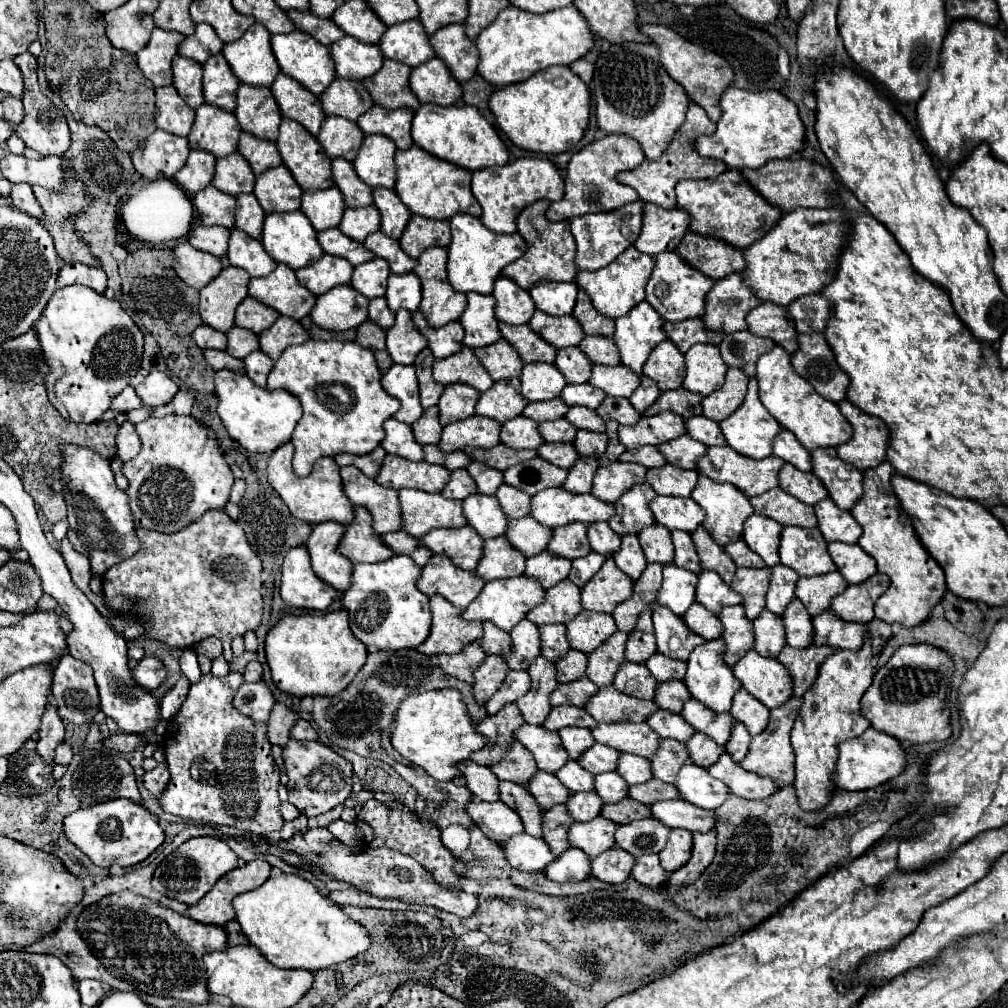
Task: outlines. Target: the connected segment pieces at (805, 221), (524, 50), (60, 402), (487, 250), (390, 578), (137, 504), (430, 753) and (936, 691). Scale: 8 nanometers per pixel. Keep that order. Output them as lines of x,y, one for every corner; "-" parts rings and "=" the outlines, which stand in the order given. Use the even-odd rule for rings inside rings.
796,208
768,230
754,244
744,248
746,268
742,270
744,284
764,302
774,302
778,306
788,306
792,300
818,294
828,280
836,274
836,260
846,238
846,220
838,208
810,210
=
508,6
488,28
482,28
474,44
480,54
478,74
494,88
502,88
528,80
532,74
548,66
572,64
592,48
594,36
584,16
574,6
552,10
548,14
530,14
=
88,286
58,288
34,328
38,332
42,356
48,366
48,374
44,378
48,398
52,406
70,422
96,422
110,408
112,398
120,390
124,390
130,384
132,376
140,370
144,346
142,332
116,300
108,300
104,294
98,294
-
52,374
62,376
52,384
=
470,214
452,216
450,228
452,242
448,246
448,282
456,292
490,294
502,268
526,252
526,242
520,234
494,234
480,224
480,218
=
392,556
376,564
354,564
352,584
342,592
342,606
350,614
352,634
366,646
380,650
416,648
430,632
428,596
416,588
420,566
410,556
=
164,416
164,418
148,418
140,424
136,424
136,432
142,442
142,450
136,458
124,462
124,476
128,478
130,486
126,490
130,500
130,510
134,516
136,528
148,528
164,534
178,532
180,528
186,528
190,522
196,522
202,518
208,510
222,510
228,502
230,488
234,484
234,476
218,448
218,442
214,436
208,434
208,430
194,420
192,416
=
428,690
412,694
394,712
392,720
392,746
398,754
416,766
422,766
434,780
446,782
458,776
456,764
484,748
486,740
470,724
470,716
458,690
=
904,644
874,674
872,686
860,702
860,714
870,720
872,728
894,736
900,742
924,744
948,740
952,730
948,724
950,710
944,708
946,690
950,686
954,664
950,656
930,644

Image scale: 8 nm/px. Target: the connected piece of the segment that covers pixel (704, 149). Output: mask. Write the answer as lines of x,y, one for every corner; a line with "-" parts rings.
726,88
720,98
722,116
716,122
714,134
696,138
696,152
706,158
718,158
728,168
758,168
774,158
788,158
804,144
804,126
798,108
780,92
746,92

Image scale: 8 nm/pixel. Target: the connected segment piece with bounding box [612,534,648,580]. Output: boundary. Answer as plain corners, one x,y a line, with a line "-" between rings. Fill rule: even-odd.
634,534
630,536
622,536
622,544
620,544
620,550
612,556
616,566
628,574
632,580
638,580
638,576
642,574
642,570
646,568
646,556
640,548
640,542

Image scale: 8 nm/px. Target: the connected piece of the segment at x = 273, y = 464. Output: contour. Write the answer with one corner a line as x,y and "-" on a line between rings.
286,442
280,448
276,448
268,460
268,482
284,500
290,514
308,524
338,522
346,526
352,520
352,504
342,490
340,468
334,464
332,458
320,458
306,478
298,478
292,472
292,454
294,454
294,446

